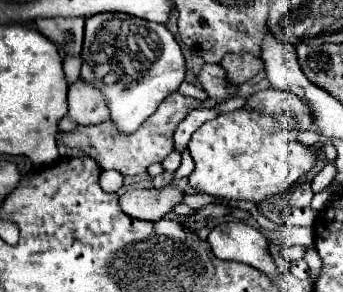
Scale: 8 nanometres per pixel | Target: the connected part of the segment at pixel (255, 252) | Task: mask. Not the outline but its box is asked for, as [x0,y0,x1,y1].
[208,222,268,274]

